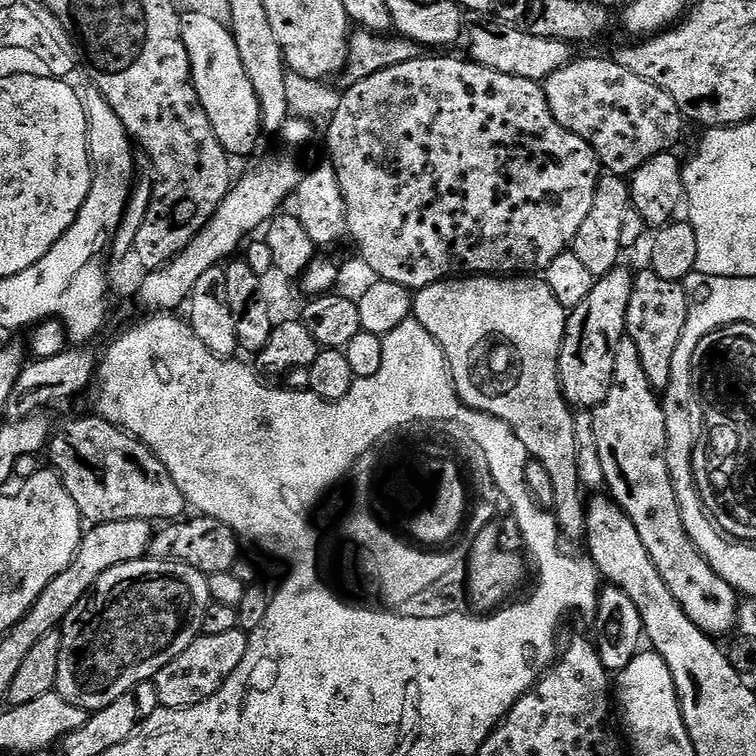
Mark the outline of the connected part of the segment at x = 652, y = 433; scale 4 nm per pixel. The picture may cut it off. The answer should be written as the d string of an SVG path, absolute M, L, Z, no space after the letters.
M627 338L618 342L616 361L614 362L614 378L610 386L610 394L606 394L606 402L591 409L594 442L598 442L598 458L602 458L602 474L607 491L620 509L634 522L638 530L638 538L642 538L642 546L650 554L654 566L658 566L658 574L662 574L662 582L666 582L670 594L678 598L678 606L686 610L686 618L713 638L721 638L728 631L735 629L740 615L741 597L720 576L713 564L702 558L700 551L692 545L686 526L682 526L682 510L678 510L678 498L674 490L674 482L670 478L670 466L666 466L666 414L657 389L650 386L650 378L642 370L642 361L638 358L638 349L634 342Z

